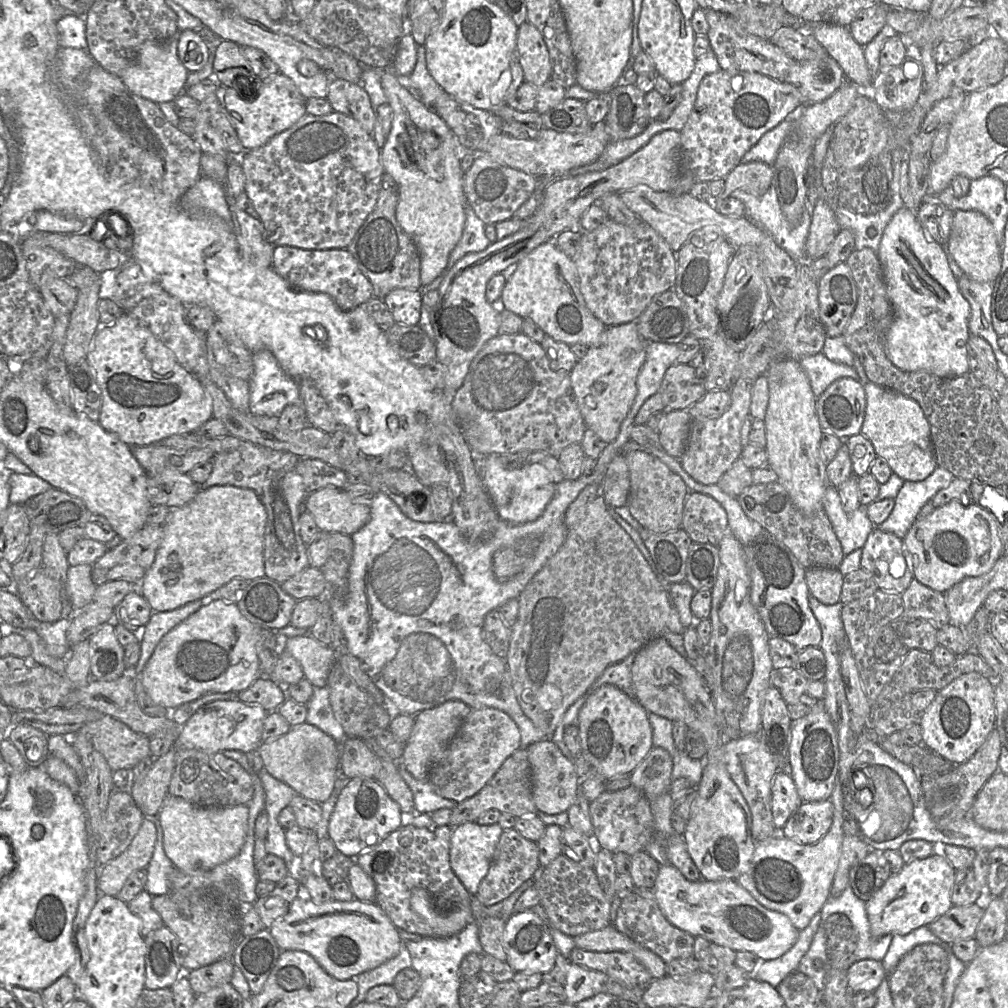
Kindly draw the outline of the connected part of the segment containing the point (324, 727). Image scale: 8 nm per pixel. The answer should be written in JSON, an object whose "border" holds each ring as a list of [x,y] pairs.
{"border":[[[314,687],[313,695],[306,704],[306,723],[313,725],[331,736],[337,745],[347,737],[341,724],[336,720],[326,687]]]}

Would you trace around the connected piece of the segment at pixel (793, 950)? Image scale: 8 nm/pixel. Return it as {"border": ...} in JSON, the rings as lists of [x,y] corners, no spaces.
{"border":[[[819,911],[812,917],[808,926],[799,931],[796,942],[786,953],[776,959],[764,961],[757,971],[751,975],[757,980],[768,982],[777,988],[788,974],[798,971],[799,962],[808,951],[820,920]]]}

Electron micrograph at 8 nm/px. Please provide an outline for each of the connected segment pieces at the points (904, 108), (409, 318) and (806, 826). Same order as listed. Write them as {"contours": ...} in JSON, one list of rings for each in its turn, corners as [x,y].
{"contours":[[[[907,57],[897,67],[879,67],[869,96],[884,112],[905,113],[912,109],[923,91],[923,66],[918,68]]],[[[395,288],[383,299],[395,322],[418,325],[422,307],[420,289]]],[[[830,799],[803,802],[789,818],[780,834],[802,844],[820,841],[830,830],[834,817],[834,805]]]]}

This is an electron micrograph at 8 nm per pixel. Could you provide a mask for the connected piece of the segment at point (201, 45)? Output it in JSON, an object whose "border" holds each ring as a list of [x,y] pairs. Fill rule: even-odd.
{"border":[[[192,30],[179,32],[178,58],[189,73],[200,71],[209,59],[209,47],[205,40]]]}

